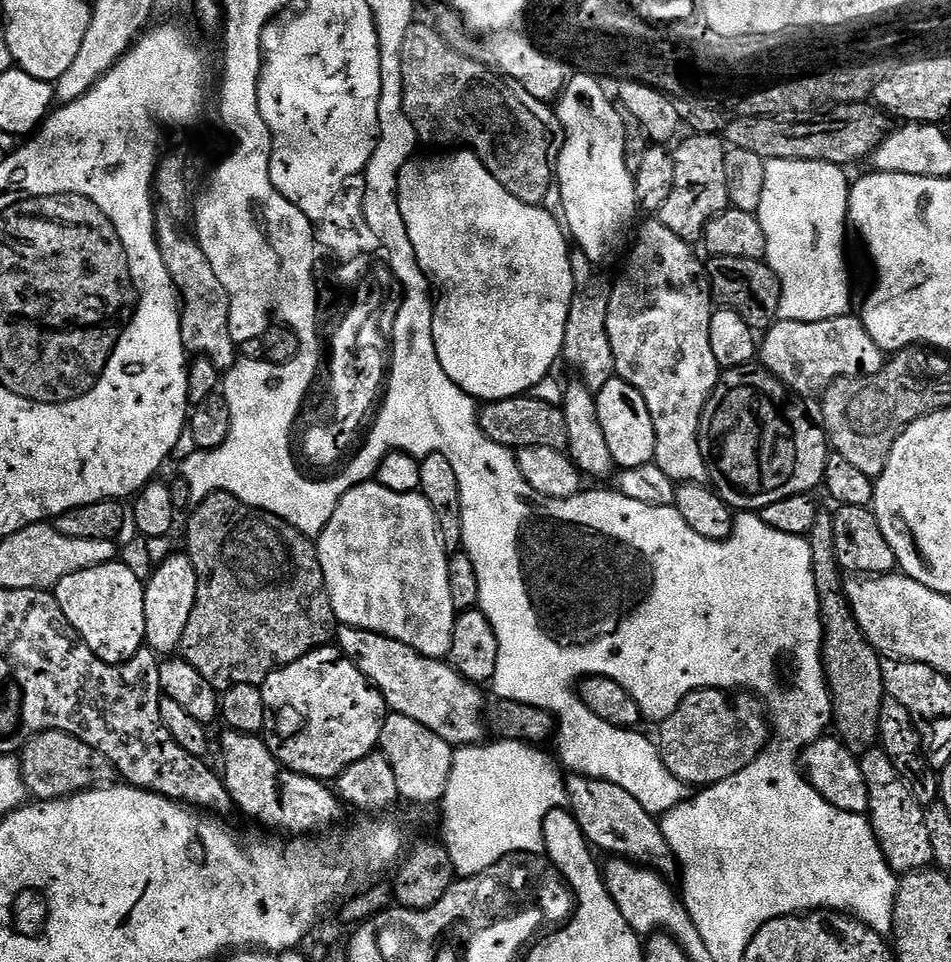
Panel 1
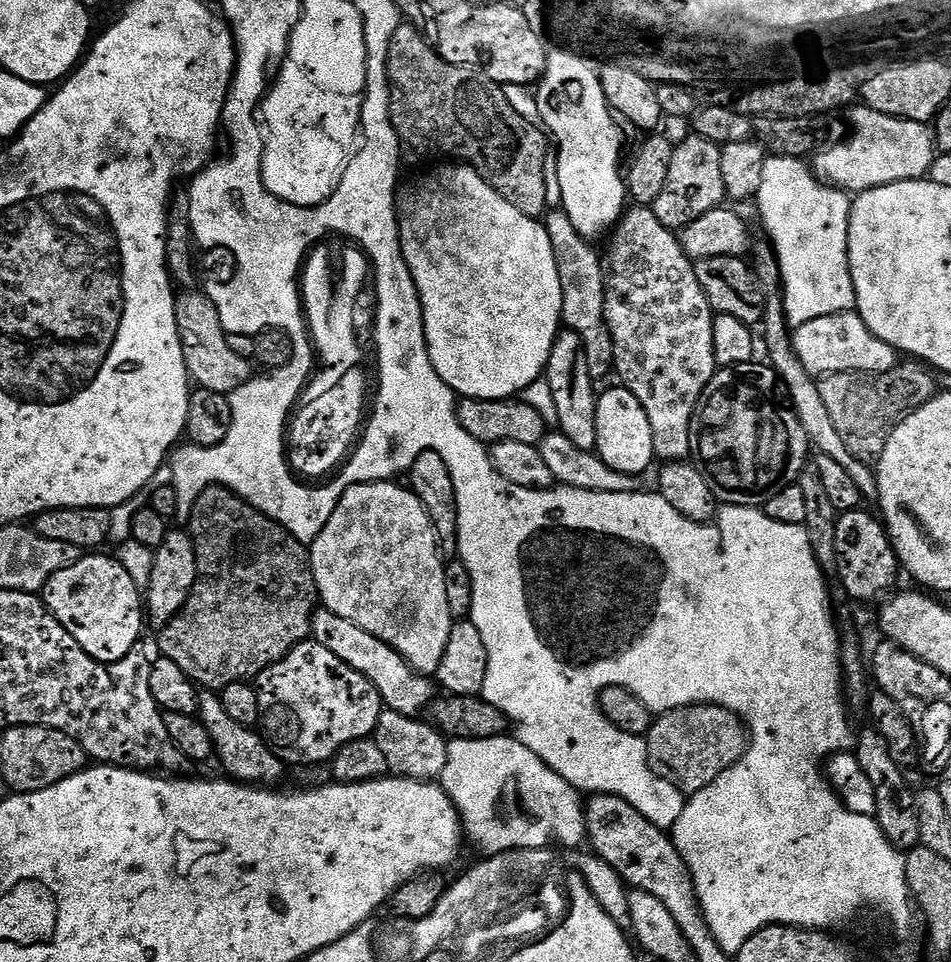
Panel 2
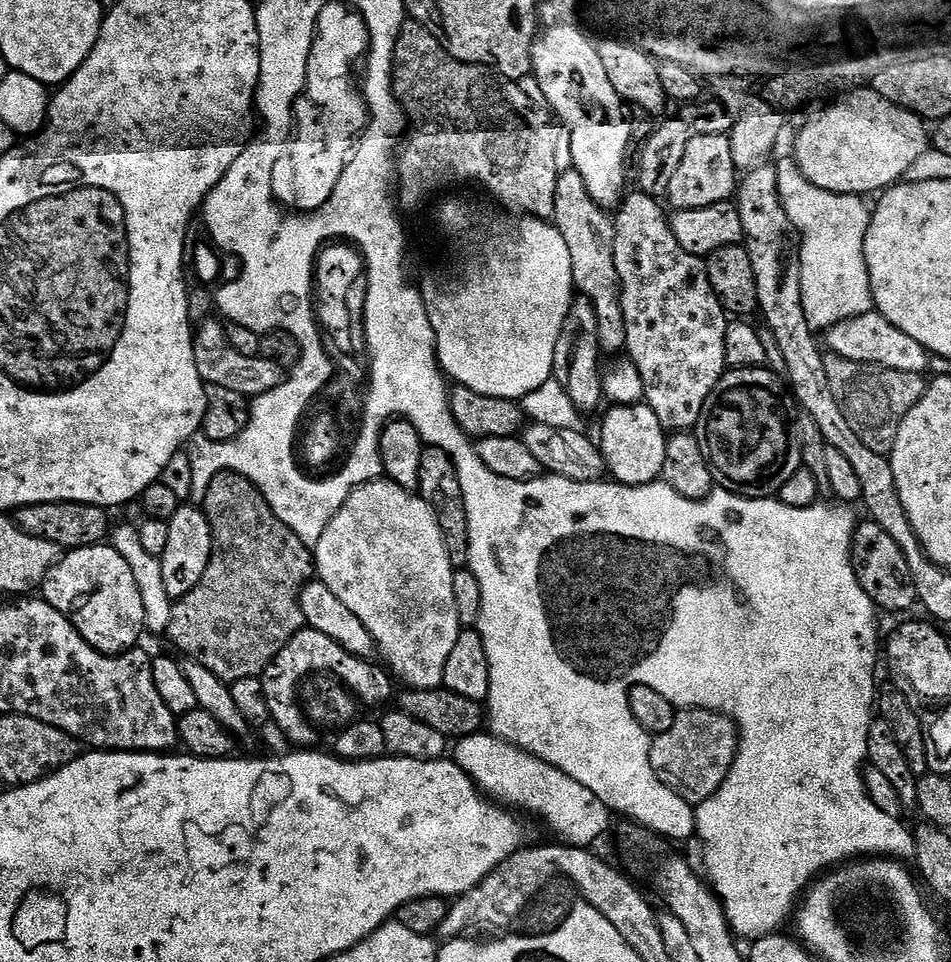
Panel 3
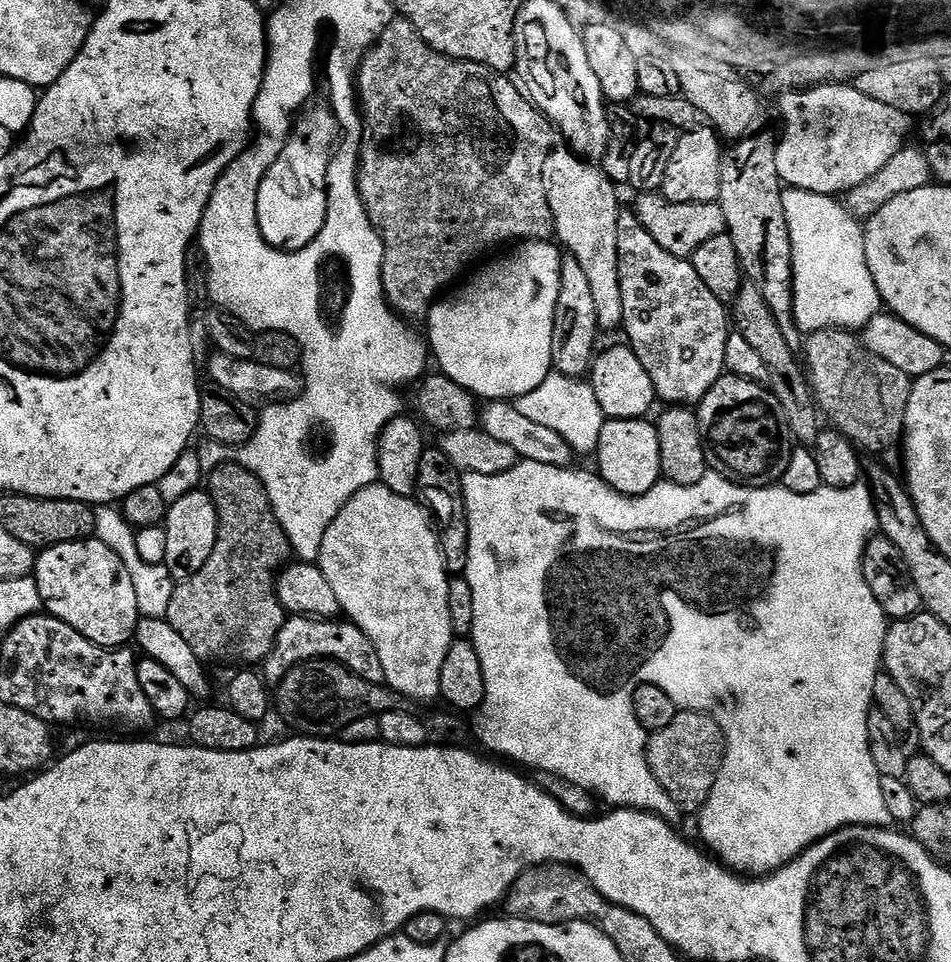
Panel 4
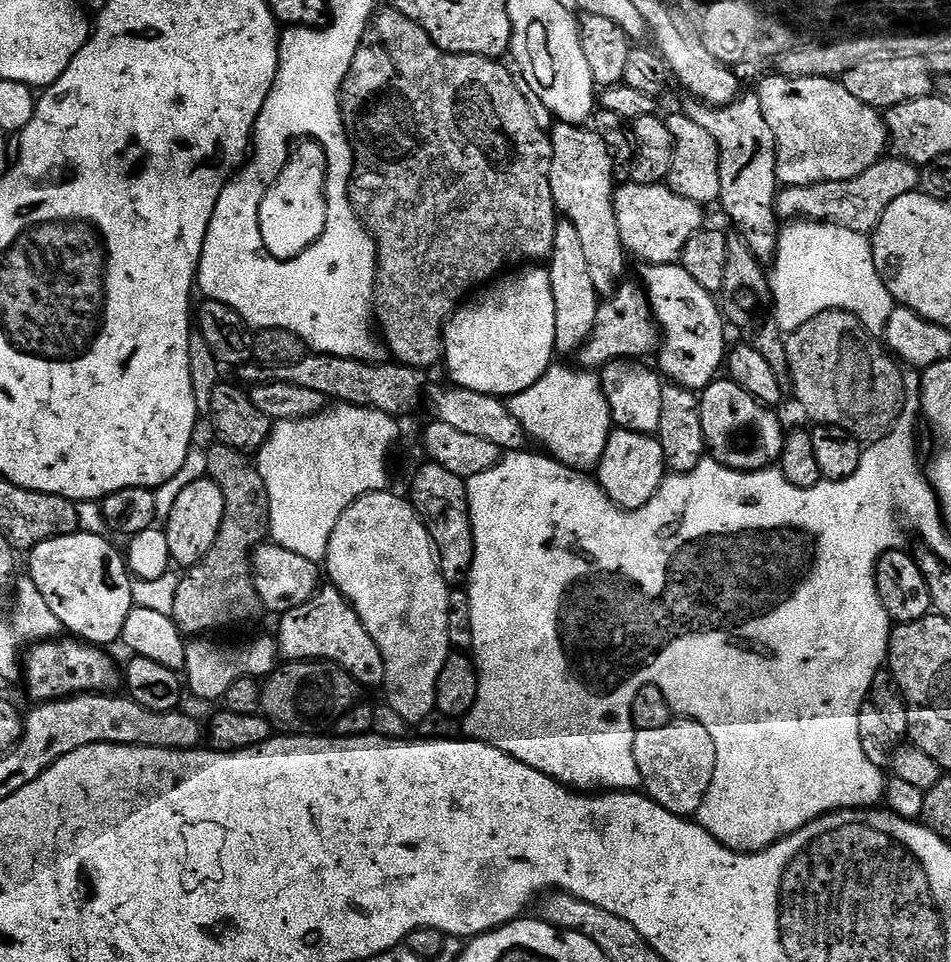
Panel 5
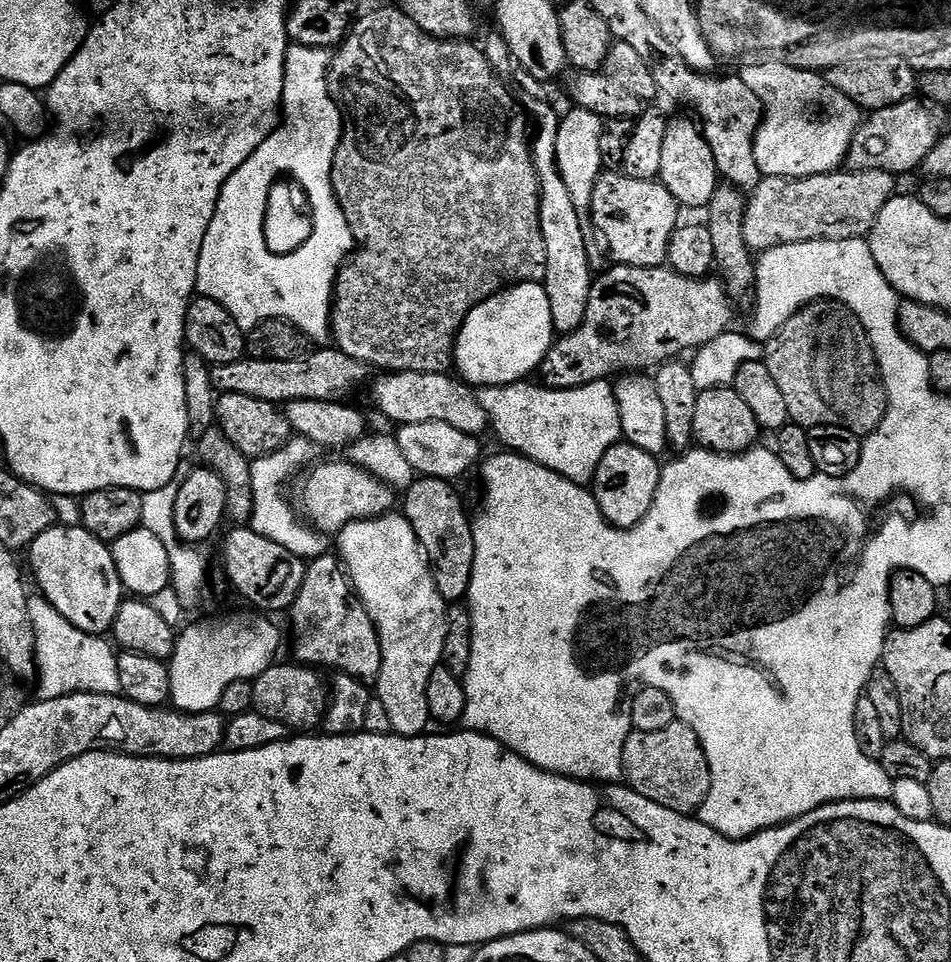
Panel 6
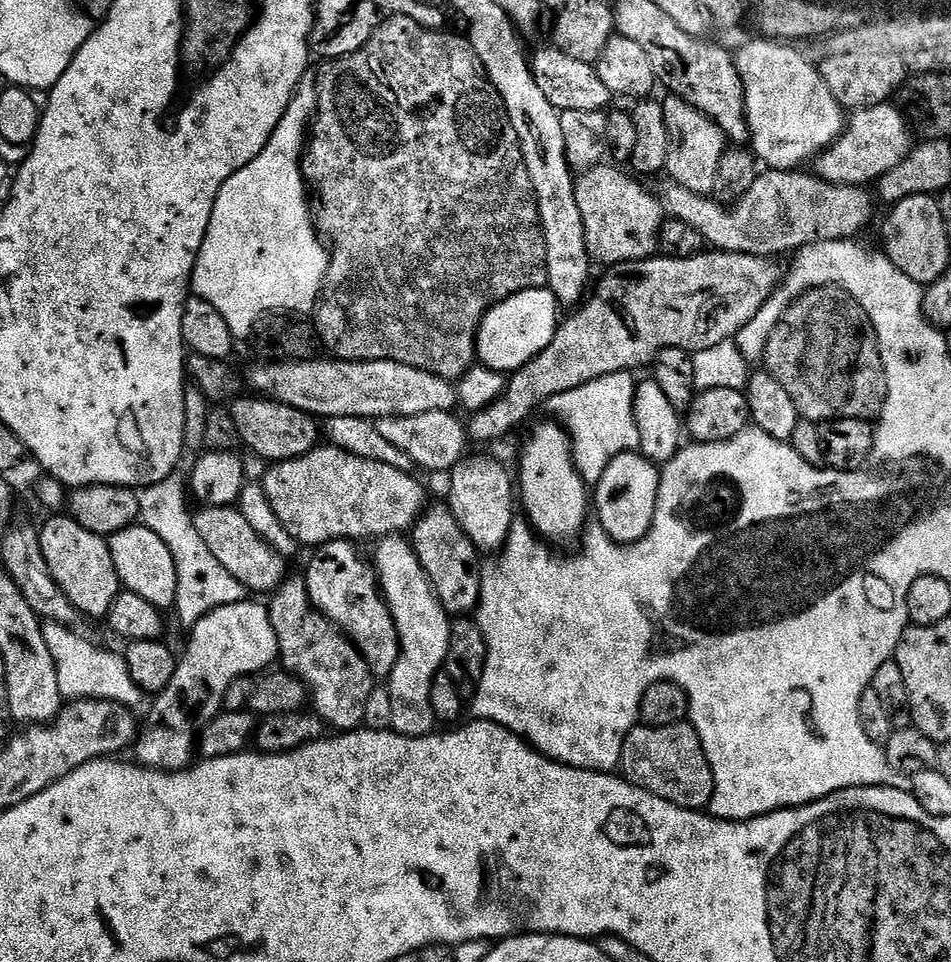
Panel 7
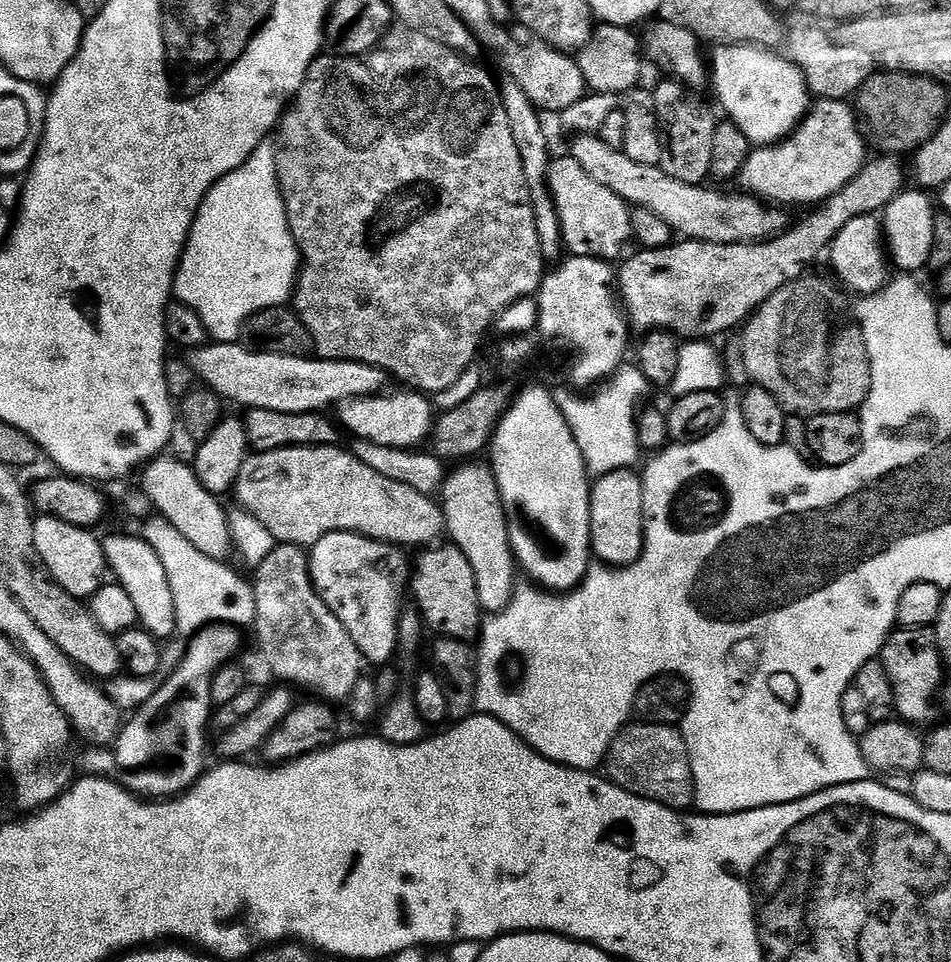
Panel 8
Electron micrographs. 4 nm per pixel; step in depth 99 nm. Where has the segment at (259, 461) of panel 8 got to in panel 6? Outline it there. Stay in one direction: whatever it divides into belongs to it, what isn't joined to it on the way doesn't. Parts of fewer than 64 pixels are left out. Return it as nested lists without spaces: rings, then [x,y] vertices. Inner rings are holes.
[[[332,460],[329,464],[317,463],[307,473],[309,476],[300,488],[299,507],[302,509],[303,519],[313,525],[318,532],[339,534],[350,522],[387,516],[395,509],[392,508],[395,504],[397,507],[398,496],[390,485],[366,469],[359,468],[357,464],[344,460]]]

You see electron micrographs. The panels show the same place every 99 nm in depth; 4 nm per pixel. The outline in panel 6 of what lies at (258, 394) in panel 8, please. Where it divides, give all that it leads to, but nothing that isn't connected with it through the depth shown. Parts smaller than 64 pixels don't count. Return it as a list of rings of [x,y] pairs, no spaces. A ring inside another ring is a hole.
[[[394,372],[381,377],[376,384],[376,404],[381,414],[389,416],[396,426],[414,422],[446,422],[446,426],[454,426],[454,430],[475,437],[479,437],[480,432],[489,431],[486,410],[479,405],[473,385],[463,379],[442,372]]]

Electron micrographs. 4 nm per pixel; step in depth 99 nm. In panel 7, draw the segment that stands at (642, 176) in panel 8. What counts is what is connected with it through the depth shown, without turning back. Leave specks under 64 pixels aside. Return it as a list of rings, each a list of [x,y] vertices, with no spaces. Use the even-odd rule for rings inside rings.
[[[772,170],[767,174],[769,176],[757,175],[750,190],[743,192],[725,212],[725,205],[719,199],[711,195],[695,196],[690,190],[673,183],[667,185],[668,189],[664,193],[659,193],[658,199],[665,217],[690,226],[705,245],[722,252],[741,252],[747,256],[780,258],[783,252],[792,254],[817,241],[848,242],[856,238],[852,236],[858,235],[872,220],[872,206],[866,202],[863,187],[828,184],[812,174],[803,176],[800,170]]]

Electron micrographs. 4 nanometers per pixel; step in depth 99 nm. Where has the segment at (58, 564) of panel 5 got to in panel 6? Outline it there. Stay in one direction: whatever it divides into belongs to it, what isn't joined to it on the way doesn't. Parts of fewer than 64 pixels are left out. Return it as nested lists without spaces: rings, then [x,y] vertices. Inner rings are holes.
[[[57,526],[34,541],[30,555],[39,595],[47,599],[50,606],[78,630],[111,633],[114,618],[118,618],[120,605],[126,599],[126,589],[120,580],[113,549],[105,541],[82,526]]]

